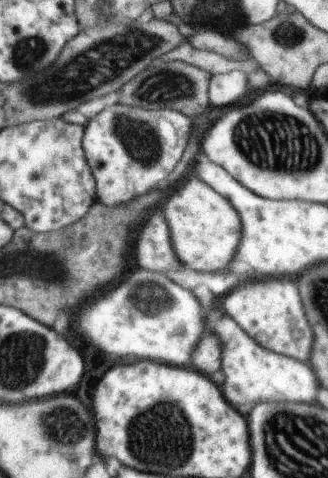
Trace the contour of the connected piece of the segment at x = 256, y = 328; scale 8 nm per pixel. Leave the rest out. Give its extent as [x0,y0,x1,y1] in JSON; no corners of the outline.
[218,278,312,364]

